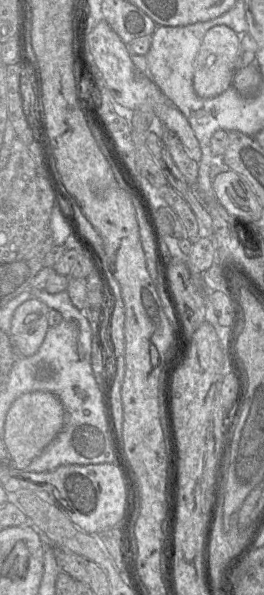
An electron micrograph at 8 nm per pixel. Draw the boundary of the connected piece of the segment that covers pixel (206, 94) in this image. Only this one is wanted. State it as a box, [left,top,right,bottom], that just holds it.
[194,25,241,98]

